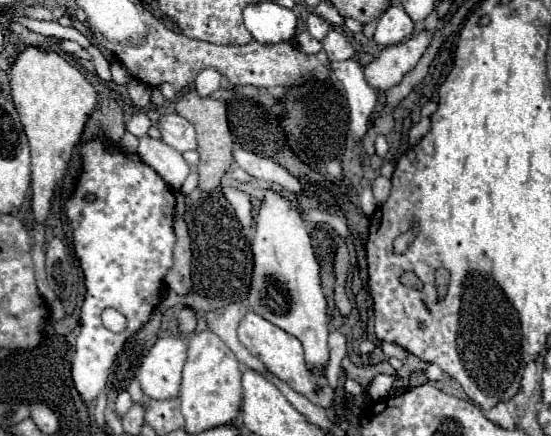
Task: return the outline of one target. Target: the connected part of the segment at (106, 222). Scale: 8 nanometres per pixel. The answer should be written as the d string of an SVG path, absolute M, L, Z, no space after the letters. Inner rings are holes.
M100 135L80 147L80 159L80 177L74 193L64 205L72 227L74 253L80 261L86 283L86 297L80 313L82 327L76 339L76 355L72 359L72 379L82 399L92 403L104 389L118 351L136 329L142 329L148 323L152 311L166 295L166 283L162 279L174 263L176 197L164 179L148 167L140 155L126 153ZM86 193L94 193L98 199L86 203ZM106 307L114 307L128 319L128 327L122 333L112 333L102 325L100 315Z

